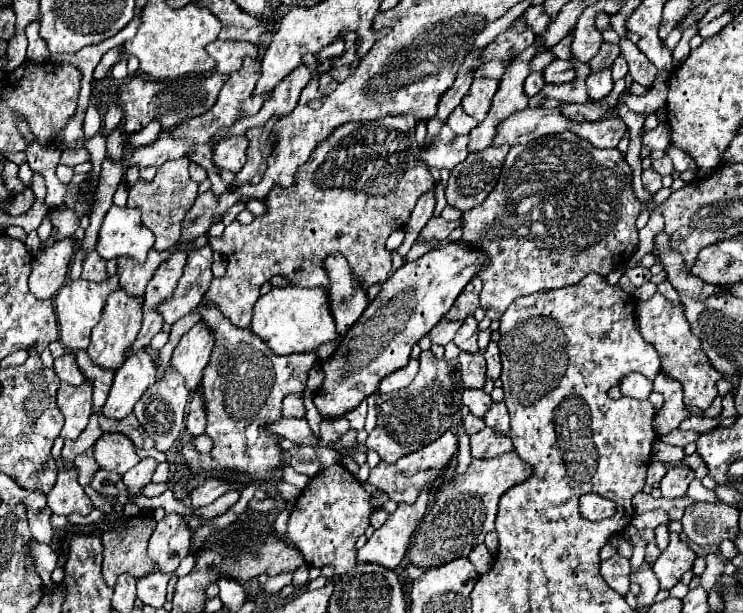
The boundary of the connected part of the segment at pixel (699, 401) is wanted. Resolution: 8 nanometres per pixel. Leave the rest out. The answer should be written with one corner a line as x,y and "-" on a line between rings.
654,293
648,301
638,301
638,325
646,341
654,343
656,351
662,359
662,373
674,377
684,387
684,405
694,405
698,409
708,409
716,397
716,383
724,377
722,373
714,371
710,367
710,361
706,359
700,339
690,333
690,325
686,323
684,313
678,305
672,305
664,301
660,293

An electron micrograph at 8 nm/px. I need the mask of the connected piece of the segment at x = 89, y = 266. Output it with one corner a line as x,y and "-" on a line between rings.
92,251
82,265
82,279
86,281
106,281
106,261
100,259
100,255
96,251

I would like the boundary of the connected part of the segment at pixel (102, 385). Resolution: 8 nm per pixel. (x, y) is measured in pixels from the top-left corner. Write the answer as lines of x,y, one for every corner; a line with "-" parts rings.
74,351
74,357
76,357
78,367
86,375
86,379
92,383
94,409
100,409
108,399
108,393
110,393
110,387
112,387
112,379
114,379
114,371
106,371
106,369
100,369
98,365
94,365
86,351

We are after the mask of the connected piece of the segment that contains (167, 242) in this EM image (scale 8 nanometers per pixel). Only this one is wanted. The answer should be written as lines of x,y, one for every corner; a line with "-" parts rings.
188,157
166,161
164,165
158,167
158,173
152,181
138,179
128,189
128,207
138,207
142,211
142,223
156,235
154,249
158,253
170,249
178,241
184,217
190,211
190,207
198,195
198,183
190,179
188,165
190,165

